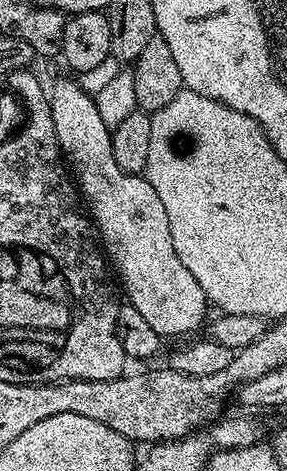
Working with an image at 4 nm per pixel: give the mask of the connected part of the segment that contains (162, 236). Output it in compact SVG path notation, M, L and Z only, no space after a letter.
M62 79L55 85L54 91L52 87L48 98L58 148L61 149L65 162L76 180L77 190L88 208L88 214L96 228L109 266L116 272L117 282L124 295L126 290L126 295L130 298L127 299L129 306L137 309L148 320L148 325L152 325L152 329L156 329L156 333L163 337L186 335L189 331L196 330L202 322L207 322L208 300L204 289L200 289L196 282L196 277L192 277L192 273L184 269L180 257L176 257L172 233L168 229L168 213L164 213L164 205L160 197L156 197L156 189L152 189L150 182L141 174L125 171L120 169L120 165L116 165L116 157L112 157L111 128L104 125L91 92L86 92L80 84L73 83L70 79Z

